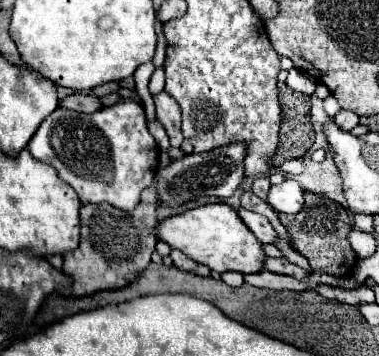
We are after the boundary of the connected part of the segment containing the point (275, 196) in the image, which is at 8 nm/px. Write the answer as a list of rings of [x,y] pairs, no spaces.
[[[289,177],[281,185],[273,185],[267,197],[267,203],[277,211],[277,213],[289,213],[295,215],[303,209],[303,187],[299,185],[297,179]]]

